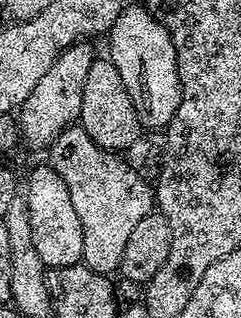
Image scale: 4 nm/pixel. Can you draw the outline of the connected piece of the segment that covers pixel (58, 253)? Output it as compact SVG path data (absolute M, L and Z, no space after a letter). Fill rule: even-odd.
M42 164L37 166L29 174L29 191L23 194L27 208L29 209L29 216L31 218L31 240L35 244L35 252L39 252L39 260L43 260L43 264L47 268L56 268L59 266L76 266L81 262L83 256L83 224L79 224L79 215L75 212L75 207L71 204L71 192L67 192L67 184L63 184L63 180L59 176L59 172L55 172L52 166Z

